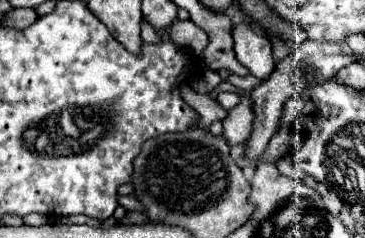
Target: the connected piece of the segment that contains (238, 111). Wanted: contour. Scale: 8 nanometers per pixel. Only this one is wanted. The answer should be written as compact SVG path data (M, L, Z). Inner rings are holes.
M241 97L239 105L229 109L227 119L223 121L223 137L227 145L239 145L243 143L249 133L251 133L251 123L253 123L253 111L251 111L251 101L249 97Z

